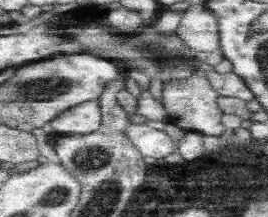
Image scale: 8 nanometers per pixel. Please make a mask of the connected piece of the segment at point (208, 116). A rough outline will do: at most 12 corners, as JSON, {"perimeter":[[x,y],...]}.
{"perimeter":[[206,73],[163,87],[168,122],[219,137],[220,97]]}

